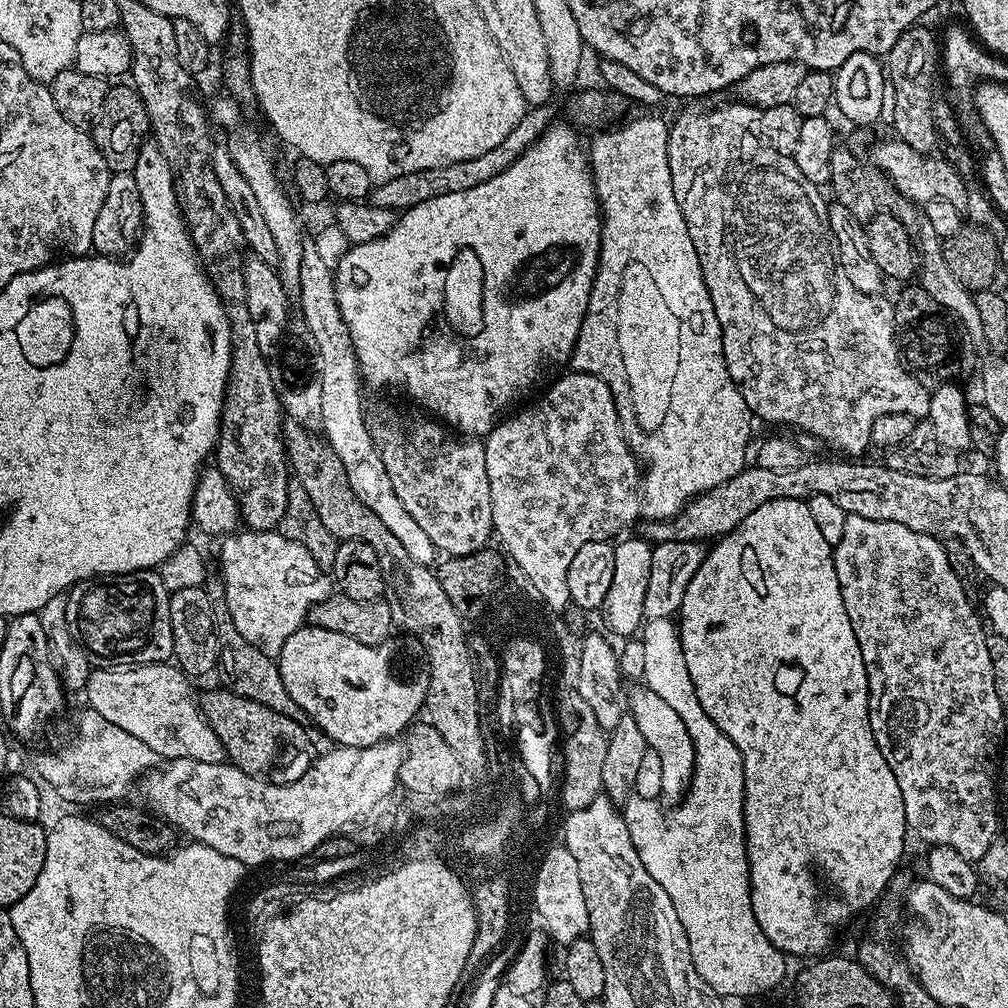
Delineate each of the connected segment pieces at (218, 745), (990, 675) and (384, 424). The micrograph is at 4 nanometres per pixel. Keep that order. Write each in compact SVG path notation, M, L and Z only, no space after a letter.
M172 662L119 668L93 667L86 687L86 704L102 714L106 722L114 722L114 726L126 730L126 734L134 734L134 738L146 742L157 758L225 763L222 742L200 711L197 697L192 697L192 684L193 681Z
M849 514L846 527L842 529L842 542L834 545L832 557L838 586L842 590L842 602L846 606L846 614L850 614L850 626L854 626L854 638L858 638L868 675L870 730L878 742L878 750L882 750L882 758L886 758L890 770L894 770L894 778L898 778L898 790L902 790L909 829L917 832L925 840L925 845L950 846L950 850L958 850L962 858L978 862L998 840L996 831L1000 828L1000 816L996 813L996 755L1000 752L1000 735L1004 732L1006 716L1006 709L1002 702L998 702L998 693L994 690L994 670L990 670L990 653L986 651L985 625L978 612L976 617L968 601L969 593L962 586L958 574L954 574L950 558L946 558L944 544L937 537L910 530L910 526L902 526L902 522L876 520L871 514Z
M388 408L384 412L384 420L372 418L367 421L370 438L385 462L394 492L410 517L422 526L437 553L445 557L465 556L489 547L491 540L488 539L493 539L494 529L490 506L490 478L486 478L486 450L483 443L476 438L461 439L456 434L447 442L448 432L441 421L423 411L415 411L399 412L396 408Z

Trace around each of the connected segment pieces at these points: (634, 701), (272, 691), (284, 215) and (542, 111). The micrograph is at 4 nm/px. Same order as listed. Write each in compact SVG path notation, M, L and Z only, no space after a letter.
M636 686L627 693L626 708L638 724L638 729L647 742L649 749L658 754L662 762L662 790L660 796L670 801L670 804L679 803L684 793L688 790L688 784L692 780L692 771L696 755L694 754L694 742L690 742L690 734L686 730L682 718L670 707L663 698L658 698L654 690L647 686Z
M227 618L221 620L221 624L220 621L218 624L220 647L218 664L221 669L224 667L224 672L228 675L229 682L227 681L227 683L230 685L231 691L237 692L242 698L250 698L286 718L294 718L299 724L307 725L308 716L300 709L298 702L294 702L294 698L290 698L290 690L286 690L286 682L282 682L279 663L273 657L262 654L262 650L250 646L250 642L246 642L246 638L242 638L242 634L238 634L232 620Z
M224 98L216 100L210 104L210 116L213 121L225 124L228 128L236 128L232 132L232 142L230 141L231 154L238 169L250 182L251 189L254 190L255 197L258 198L259 207L266 218L267 227L271 231L271 237L274 238L275 245L278 248L278 258L280 259L278 268L282 286L285 288L285 294L290 298L296 298L300 295L299 286L299 267L302 263L303 248L306 243L304 232L300 229L300 216L296 213L296 208L292 205L293 197L289 189L280 185L280 180L276 177L276 164L272 161L270 153L264 149L262 141L256 137L256 132L246 125L240 124L241 105L236 100Z
M532 106L524 111L522 119L518 121L518 126L510 132L491 150L486 150L478 158L466 159L463 162L450 163L448 166L432 167L426 170L414 171L409 174L399 175L398 178L381 181L372 192L370 202L383 208L391 208L393 211L404 211L420 205L430 198L441 197L443 194L457 193L461 190L470 190L474 186L480 186L482 182L488 182L495 175L504 173L507 166L513 164L526 150L532 146L539 136L551 128L554 123L551 107Z

